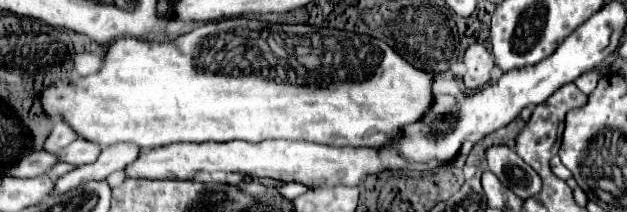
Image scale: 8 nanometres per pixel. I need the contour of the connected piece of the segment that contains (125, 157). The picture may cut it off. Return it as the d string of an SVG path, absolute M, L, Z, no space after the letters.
M116 144L116 146L106 146L102 154L98 156L96 162L78 166L76 170L68 172L66 176L56 180L56 190L52 196L60 196L68 190L74 190L76 186L90 182L90 180L104 180L116 170L124 170L128 164L132 164L140 154L138 146L132 144Z

